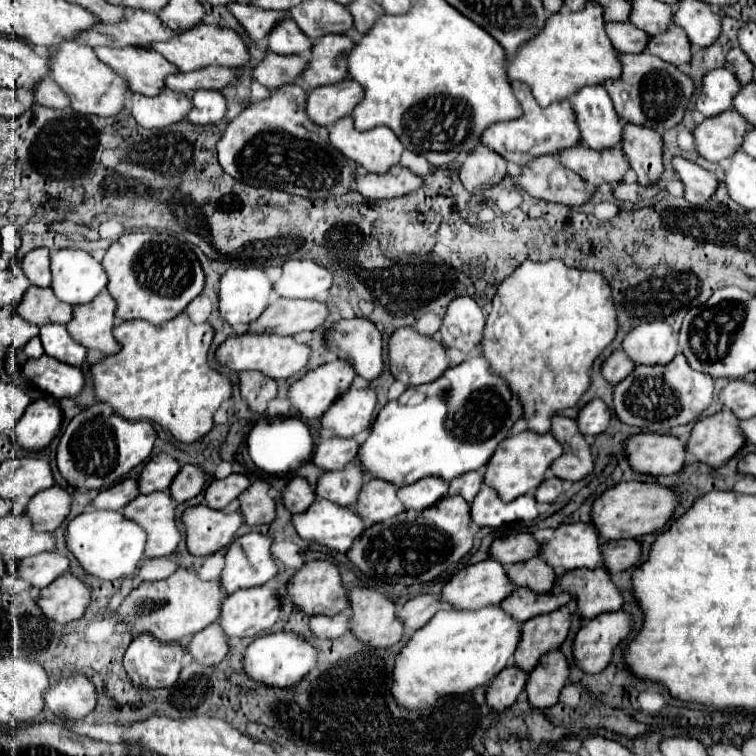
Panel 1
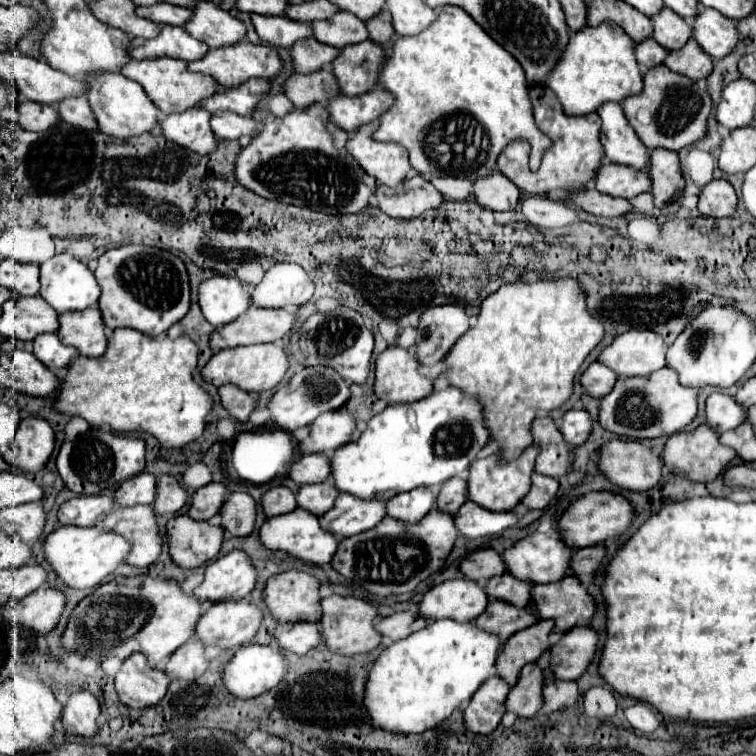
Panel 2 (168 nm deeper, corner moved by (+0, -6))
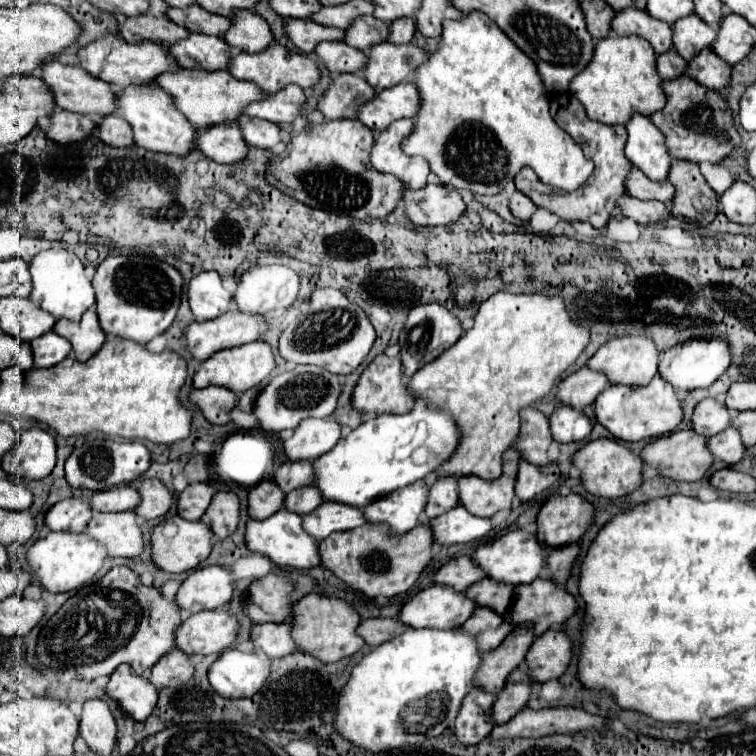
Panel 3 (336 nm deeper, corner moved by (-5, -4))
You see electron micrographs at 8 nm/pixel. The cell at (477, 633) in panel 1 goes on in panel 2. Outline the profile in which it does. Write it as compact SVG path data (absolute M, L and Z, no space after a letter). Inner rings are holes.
M437 620L433 624L427 624L423 630L393 642L391 646L381 650L365 680L363 698L371 726L397 734L423 734L425 730L439 726L445 718L451 716L455 708L467 706L469 698L477 692L485 678L497 675L495 660L499 650L501 642L493 634L477 628L473 622L461 624L455 620Z

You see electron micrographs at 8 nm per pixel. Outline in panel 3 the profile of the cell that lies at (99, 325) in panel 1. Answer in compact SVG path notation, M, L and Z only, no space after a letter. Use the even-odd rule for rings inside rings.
M90 308L90 312L84 312L82 320L78 322L58 320L54 324L54 332L58 336L64 336L72 344L74 356L80 362L86 362L90 356L94 356L106 340L106 334L100 328L100 322L96 316L96 308Z

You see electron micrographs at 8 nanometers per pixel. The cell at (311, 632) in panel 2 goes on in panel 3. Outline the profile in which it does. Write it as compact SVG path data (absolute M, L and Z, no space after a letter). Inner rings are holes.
M290 622L282 624L256 624L252 630L252 644L256 650L262 650L268 658L282 658L298 650L290 636Z

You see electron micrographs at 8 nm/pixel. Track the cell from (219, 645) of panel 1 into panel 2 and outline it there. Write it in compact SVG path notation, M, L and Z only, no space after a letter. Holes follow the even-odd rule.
M197 638L187 640L183 646L179 646L179 650L173 652L169 662L163 666L163 672L169 678L177 678L177 680L199 678L207 670L207 664L209 664L203 650L205 646L201 646Z

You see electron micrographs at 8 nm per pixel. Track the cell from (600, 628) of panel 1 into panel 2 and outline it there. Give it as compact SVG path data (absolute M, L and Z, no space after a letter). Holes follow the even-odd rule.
M587 626L571 628L549 648L549 668L557 680L577 680L595 656L597 634Z

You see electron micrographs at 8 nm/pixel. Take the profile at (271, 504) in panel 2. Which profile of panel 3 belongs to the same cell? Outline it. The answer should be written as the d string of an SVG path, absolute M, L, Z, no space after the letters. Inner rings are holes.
M272 480L260 482L258 486L254 486L250 490L250 496L248 496L250 518L262 520L262 518L276 514L278 510L284 508L284 498L286 498L286 494Z

